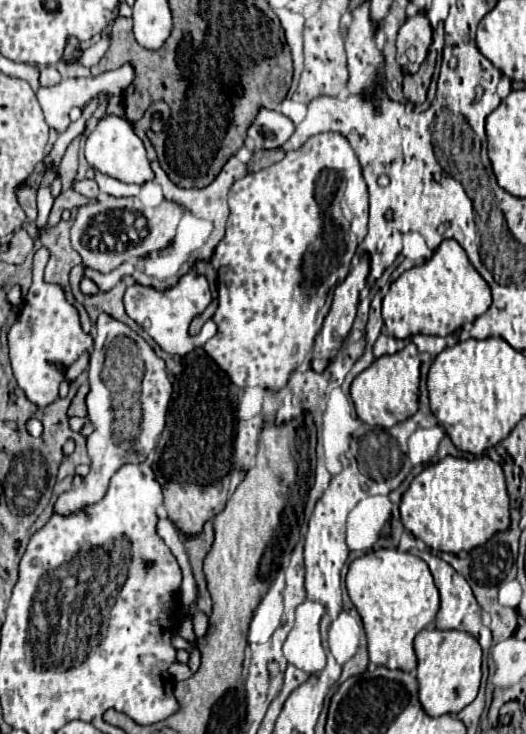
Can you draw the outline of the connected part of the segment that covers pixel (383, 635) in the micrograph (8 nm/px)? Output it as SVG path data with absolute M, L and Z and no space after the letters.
M380 548L376 552L370 552L362 558L356 558L350 564L348 576L346 576L346 588L352 604L356 606L364 630L368 636L368 656L369 661L376 666L386 666L390 670L404 670L412 672L416 668L416 654L414 654L414 636L422 630L434 624L434 618L440 610L440 594L436 590L432 572L424 560L418 556L412 556L408 552L398 552L390 548Z

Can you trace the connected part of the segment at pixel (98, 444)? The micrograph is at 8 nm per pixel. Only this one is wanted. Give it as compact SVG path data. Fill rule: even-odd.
M100 314L94 332L94 352L90 354L88 366L90 392L86 396L88 414L84 418L70 418L72 430L80 430L86 422L94 424L94 432L88 436L88 456L92 460L90 474L82 478L80 490L62 494L56 502L54 512L70 514L86 504L102 500L106 494L112 474L128 462L144 462L154 450L156 438L164 430L164 418L172 394L172 384L164 360L148 346L148 342L132 332L126 324ZM114 438L120 438L116 440ZM128 440L128 442L126 442Z

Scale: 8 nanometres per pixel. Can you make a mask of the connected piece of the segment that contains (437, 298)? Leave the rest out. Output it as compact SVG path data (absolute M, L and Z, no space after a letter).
M444 240L428 262L402 272L400 278L392 282L382 300L382 318L386 330L398 340L406 340L416 334L448 336L460 330L466 322L474 322L482 316L490 304L490 288L474 270L466 252L456 240Z

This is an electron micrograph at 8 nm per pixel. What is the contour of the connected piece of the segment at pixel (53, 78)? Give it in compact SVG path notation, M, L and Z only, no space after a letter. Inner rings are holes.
M48 66L40 70L40 86L56 86L60 82L60 74L56 68Z

